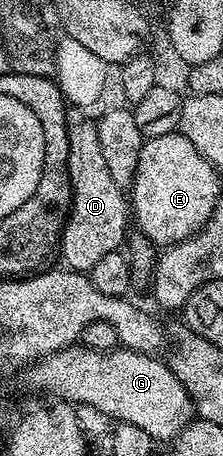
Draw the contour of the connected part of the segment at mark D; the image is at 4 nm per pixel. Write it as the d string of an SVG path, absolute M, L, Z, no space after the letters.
M94 121L79 122L70 127L70 135L71 213L63 229L61 258L63 254L67 261L64 263L70 269L89 272L103 256L118 251L124 245L129 234L129 202L124 187L117 185L105 164L98 125Z

